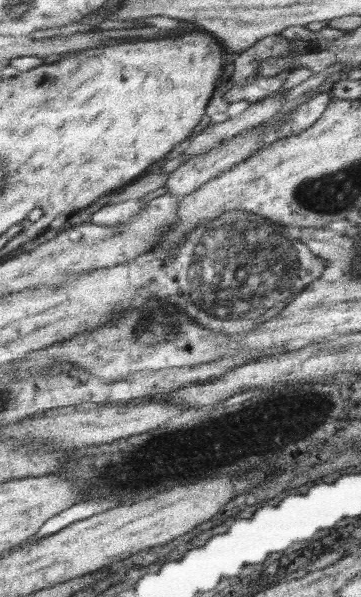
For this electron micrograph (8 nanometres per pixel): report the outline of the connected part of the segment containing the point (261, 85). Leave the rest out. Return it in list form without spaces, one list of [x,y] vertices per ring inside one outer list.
[[[284,70],[273,77],[252,77],[246,83],[236,83],[231,89],[228,89],[223,100],[228,103],[240,102],[240,100],[248,101],[248,103],[256,103],[272,95],[276,90],[282,88],[282,84],[288,80],[289,70]]]

